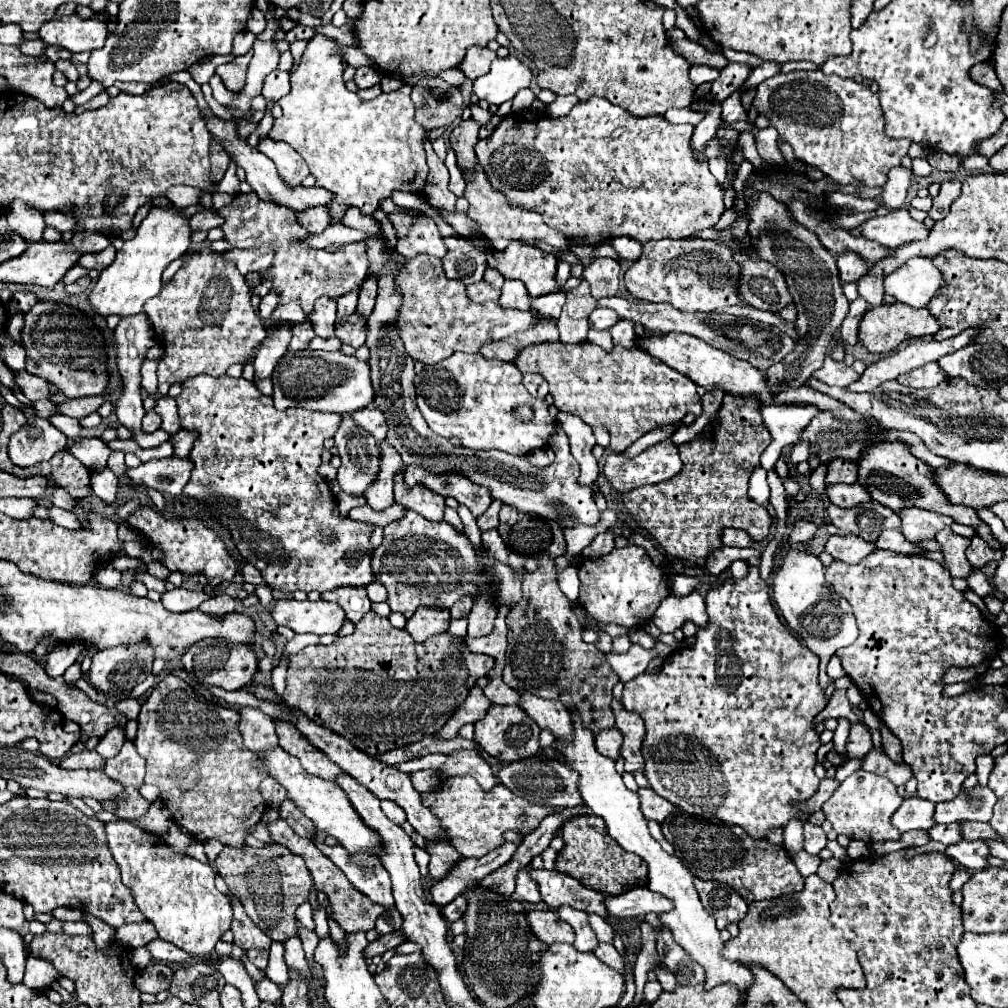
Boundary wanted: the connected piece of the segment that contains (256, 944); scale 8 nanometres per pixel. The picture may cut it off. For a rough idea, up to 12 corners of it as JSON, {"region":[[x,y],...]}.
{"region":[[241,901],[233,907],[233,943],[245,951],[269,947],[271,939],[249,919]]}

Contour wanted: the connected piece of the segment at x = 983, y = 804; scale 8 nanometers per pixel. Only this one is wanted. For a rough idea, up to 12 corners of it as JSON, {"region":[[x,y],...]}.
{"region":[[961,789],[937,805],[937,823],[989,821],[997,795]]}

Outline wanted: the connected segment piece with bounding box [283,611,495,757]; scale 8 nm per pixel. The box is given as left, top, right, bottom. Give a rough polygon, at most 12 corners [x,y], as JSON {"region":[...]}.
{"region":[[369,611],[289,659],[283,701],[377,757],[495,661]]}

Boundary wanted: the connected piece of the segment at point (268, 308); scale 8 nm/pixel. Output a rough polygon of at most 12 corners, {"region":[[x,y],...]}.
{"region":[[273,291],[261,299],[259,317],[269,319],[279,297]]}

